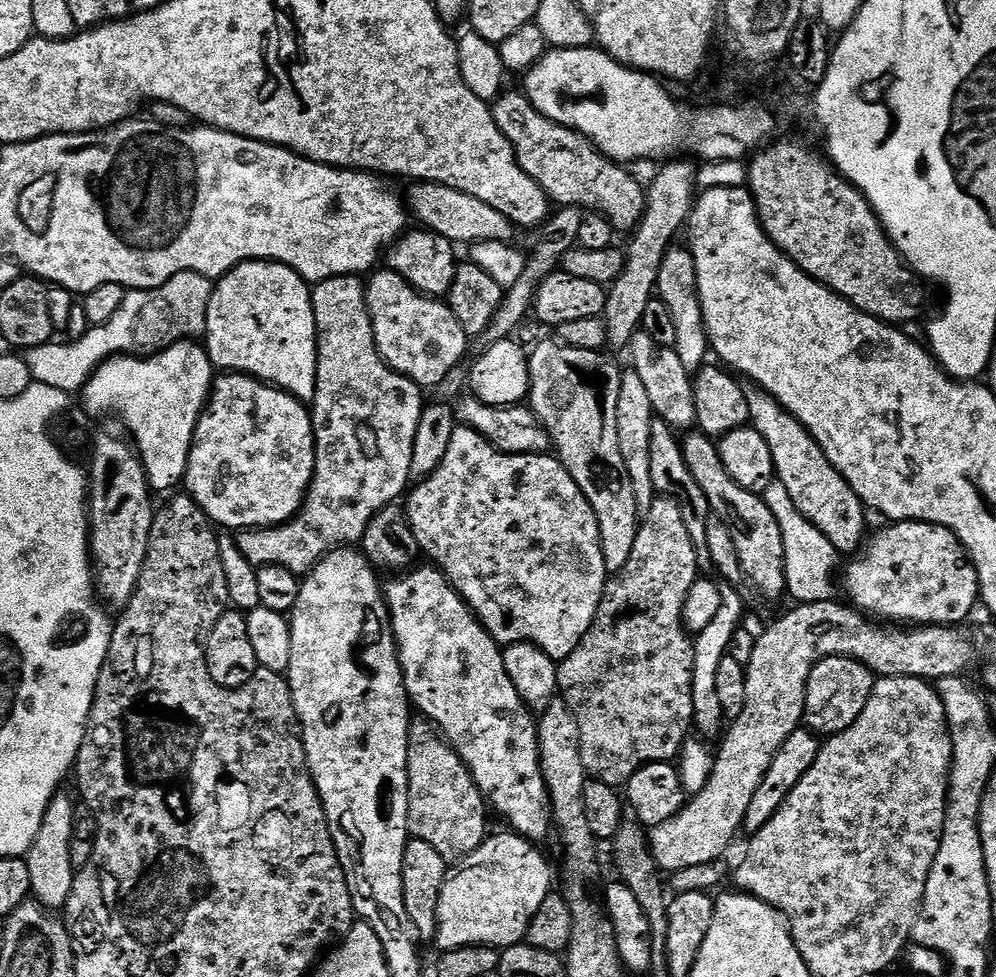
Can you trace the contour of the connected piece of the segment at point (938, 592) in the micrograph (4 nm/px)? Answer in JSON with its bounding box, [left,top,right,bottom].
[844,520,980,627]

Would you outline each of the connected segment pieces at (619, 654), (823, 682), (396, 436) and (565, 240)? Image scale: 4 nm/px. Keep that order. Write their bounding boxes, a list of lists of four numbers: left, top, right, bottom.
[[556,496,698,786],[803,656,874,734],[235,276,426,574],[483,205,586,345]]

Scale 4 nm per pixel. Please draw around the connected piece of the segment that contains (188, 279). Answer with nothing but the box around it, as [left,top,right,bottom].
[22,272,213,394]

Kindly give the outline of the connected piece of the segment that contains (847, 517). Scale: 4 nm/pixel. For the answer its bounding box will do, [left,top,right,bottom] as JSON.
[747,389,865,554]

